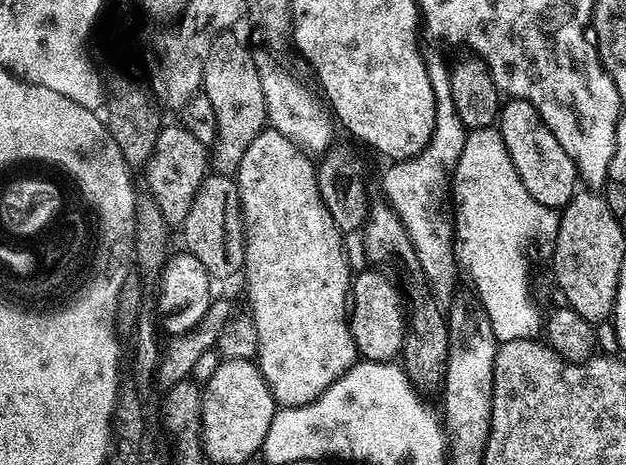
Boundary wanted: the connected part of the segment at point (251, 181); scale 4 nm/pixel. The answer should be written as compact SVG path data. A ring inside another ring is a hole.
M264 129L260 135L253 137L253 145L245 149L245 157L241 157L241 165L237 172L239 196L243 206L243 227L247 230L247 248L243 258L242 274L247 275L247 303L251 306L249 318L257 325L259 371L265 377L271 395L279 407L300 407L306 403L314 403L321 393L325 393L325 389L329 389L331 383L334 383L344 371L352 367L357 359L355 342L351 337L349 324L349 288L353 282L353 273L347 269L347 263L343 257L342 238L344 236L333 221L327 206L323 204L323 198L319 193L321 179L317 174L317 167L315 169L311 163L314 163L312 158L293 141L289 141L289 137L285 137L280 131Z

